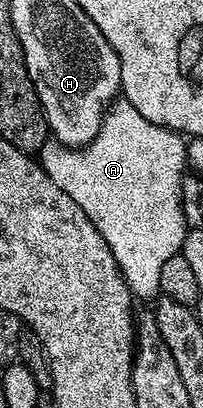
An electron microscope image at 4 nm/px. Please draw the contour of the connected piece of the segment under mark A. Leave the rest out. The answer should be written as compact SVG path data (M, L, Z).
M130 102L109 103L99 132L88 146L62 146L56 140L46 141L39 151L39 161L47 176L75 202L87 220L107 244L125 285L141 298L156 299L161 294L161 273L167 260L182 253L187 225L181 207L181 177L187 170L186 139L168 126L151 124L139 116Z

